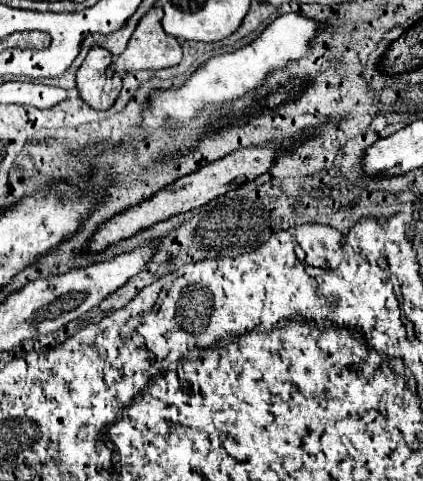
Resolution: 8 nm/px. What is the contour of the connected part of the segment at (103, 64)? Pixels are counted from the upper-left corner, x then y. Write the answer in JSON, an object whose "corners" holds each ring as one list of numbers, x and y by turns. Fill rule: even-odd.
{"corners":[[94,46,76,74,80,98,94,110,108,110,122,90,122,78,116,72,112,76,108,74,110,64,112,54]]}

